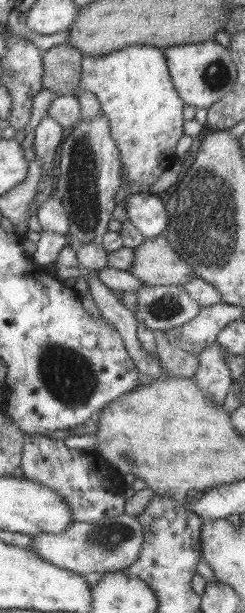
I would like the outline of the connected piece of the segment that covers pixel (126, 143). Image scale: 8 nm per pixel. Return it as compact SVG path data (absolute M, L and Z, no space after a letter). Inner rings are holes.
M134 44L102 56L82 54L76 95L80 92L94 95L108 119L121 158L122 186L150 187L176 158L175 146L183 135L184 102L174 91L162 48Z

